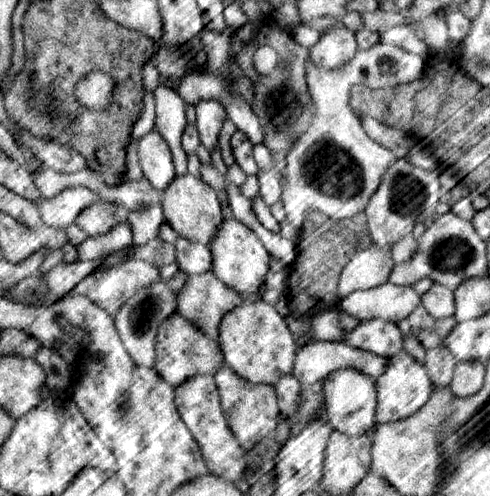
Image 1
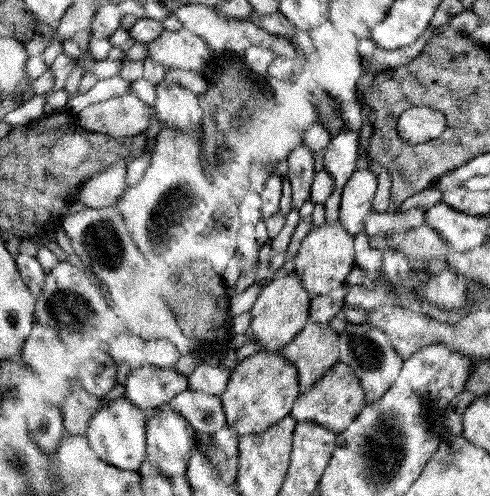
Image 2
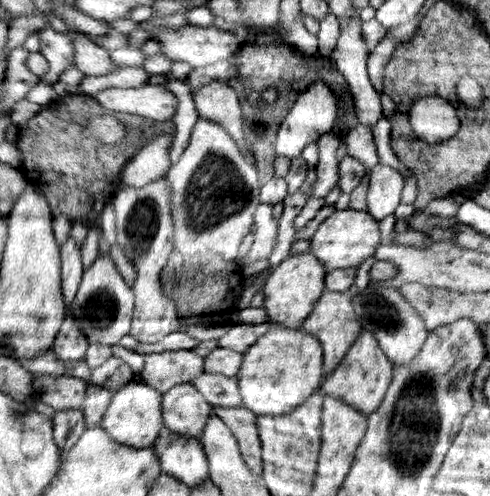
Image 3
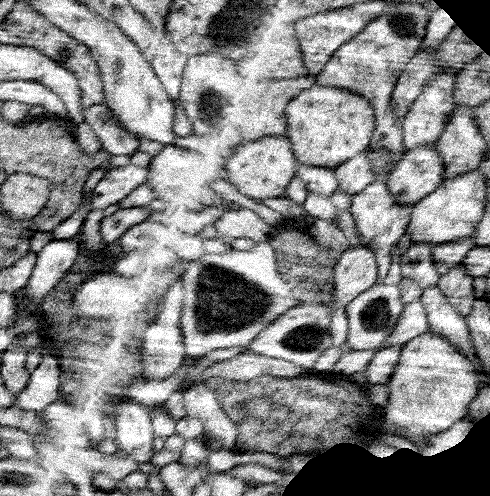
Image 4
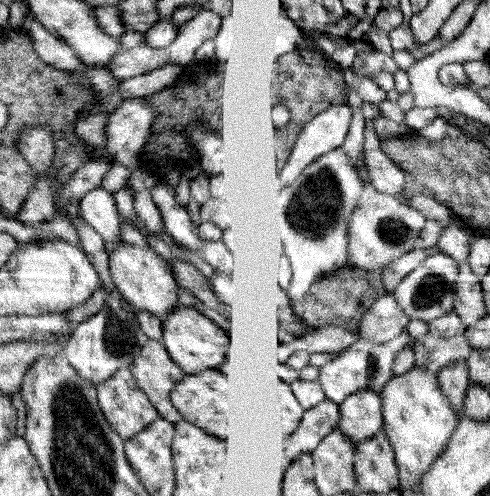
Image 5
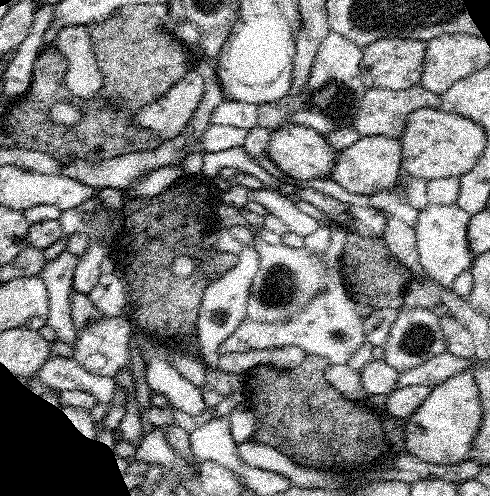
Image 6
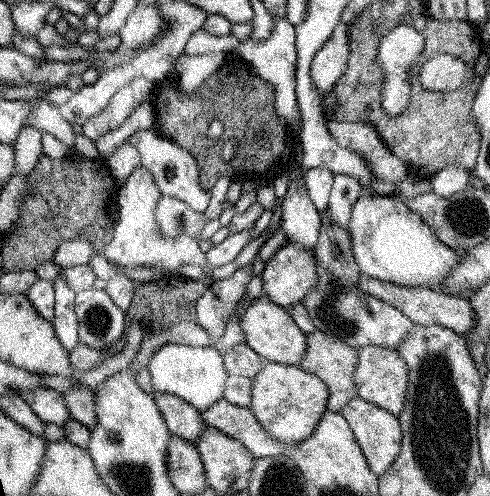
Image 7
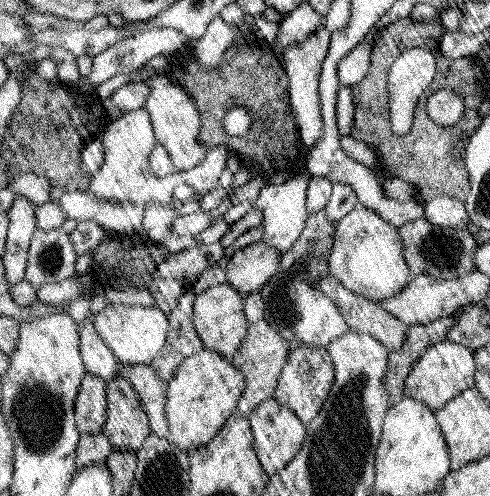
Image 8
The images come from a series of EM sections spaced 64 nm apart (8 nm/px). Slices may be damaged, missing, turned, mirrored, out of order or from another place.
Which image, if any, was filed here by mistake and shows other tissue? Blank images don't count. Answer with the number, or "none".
none

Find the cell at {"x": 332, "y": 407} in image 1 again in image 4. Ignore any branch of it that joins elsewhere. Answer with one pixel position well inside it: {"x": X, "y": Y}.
{"x": 417, "y": 170}

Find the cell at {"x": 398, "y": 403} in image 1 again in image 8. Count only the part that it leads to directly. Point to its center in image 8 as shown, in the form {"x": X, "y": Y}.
{"x": 41, "y": 393}

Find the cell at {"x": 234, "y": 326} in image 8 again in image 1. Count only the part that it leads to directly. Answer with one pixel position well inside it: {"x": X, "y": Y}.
{"x": 238, "y": 260}

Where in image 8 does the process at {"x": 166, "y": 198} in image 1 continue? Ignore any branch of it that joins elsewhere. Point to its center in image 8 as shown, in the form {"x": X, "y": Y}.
{"x": 249, "y": 271}

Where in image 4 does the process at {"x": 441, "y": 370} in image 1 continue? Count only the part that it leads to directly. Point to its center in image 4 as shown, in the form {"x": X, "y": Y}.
{"x": 446, "y": 255}

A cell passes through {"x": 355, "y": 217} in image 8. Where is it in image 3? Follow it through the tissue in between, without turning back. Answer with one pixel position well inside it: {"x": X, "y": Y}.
{"x": 443, "y": 265}

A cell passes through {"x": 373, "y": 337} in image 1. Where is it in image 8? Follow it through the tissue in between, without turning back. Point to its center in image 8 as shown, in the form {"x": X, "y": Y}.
{"x": 137, "y": 334}

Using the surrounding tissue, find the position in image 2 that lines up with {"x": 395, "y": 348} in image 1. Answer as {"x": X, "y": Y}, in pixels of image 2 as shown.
{"x": 129, "y": 396}

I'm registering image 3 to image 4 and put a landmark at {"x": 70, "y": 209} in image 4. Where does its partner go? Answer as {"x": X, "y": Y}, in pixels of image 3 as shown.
{"x": 394, "y": 150}

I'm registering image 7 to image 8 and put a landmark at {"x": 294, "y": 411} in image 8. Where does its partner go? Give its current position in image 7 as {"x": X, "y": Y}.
{"x": 383, "y": 408}

